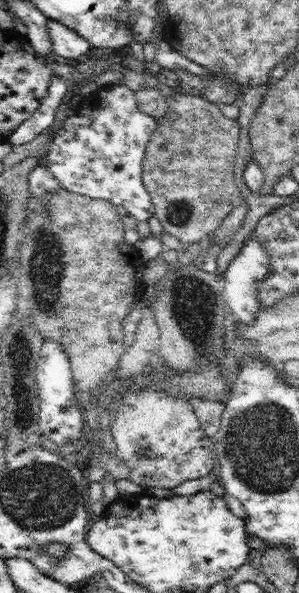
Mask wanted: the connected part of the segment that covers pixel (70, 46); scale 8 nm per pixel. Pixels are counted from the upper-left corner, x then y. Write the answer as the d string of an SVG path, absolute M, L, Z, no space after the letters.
M54 19L48 20L48 35L52 39L53 52L69 63L85 59L93 53L92 46L85 38Z

